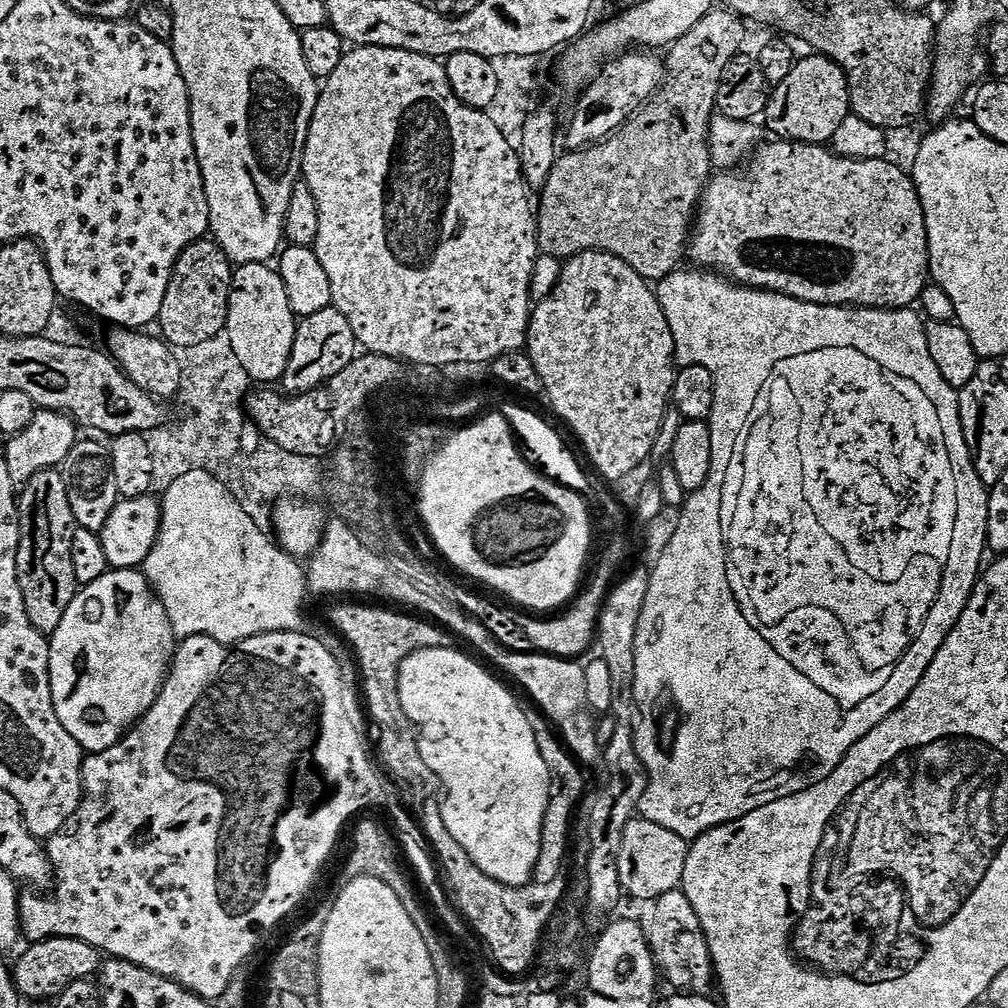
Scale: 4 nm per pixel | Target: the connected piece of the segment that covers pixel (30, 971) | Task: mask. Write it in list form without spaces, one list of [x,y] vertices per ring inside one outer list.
[[[50,938],[27,945],[28,949],[17,958],[12,968],[12,980],[21,997],[32,1000],[48,1000],[60,995],[66,986],[79,980],[95,977],[102,967],[102,953],[78,938]]]

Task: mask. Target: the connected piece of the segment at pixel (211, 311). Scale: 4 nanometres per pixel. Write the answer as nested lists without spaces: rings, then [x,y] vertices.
[[[205,238],[183,251],[171,274],[157,320],[158,332],[173,349],[192,349],[227,329],[234,266],[215,241]]]

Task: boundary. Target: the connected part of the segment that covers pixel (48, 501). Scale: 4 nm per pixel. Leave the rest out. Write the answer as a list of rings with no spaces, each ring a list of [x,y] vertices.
[[[49,470],[34,474],[34,478],[23,485],[18,503],[18,582],[22,586],[22,598],[26,602],[26,614],[30,614],[30,622],[38,631],[51,634],[58,630],[62,614],[66,614],[78,591],[74,578],[74,562],[70,562],[70,538],[77,522],[70,510],[63,471]]]

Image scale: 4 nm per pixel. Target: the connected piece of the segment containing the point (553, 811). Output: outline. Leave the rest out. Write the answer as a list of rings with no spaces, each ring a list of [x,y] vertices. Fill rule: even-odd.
[[[539,710],[529,711],[528,721],[530,722],[530,730],[534,730],[534,738],[538,742],[538,750],[542,750],[542,762],[546,762],[546,766],[552,775],[550,802],[546,806],[544,833],[542,834],[542,842],[540,843],[540,861],[544,864],[549,862],[558,871],[555,873],[560,874],[563,873],[560,872],[564,868],[563,860],[567,856],[569,859],[570,856],[570,848],[568,852],[568,838],[570,842],[570,837],[574,832],[572,815],[575,814],[576,803],[579,802],[580,795],[584,792],[584,776],[580,773],[581,765],[578,763],[576,757],[562,743],[561,737],[554,731],[553,725],[543,712]]]

